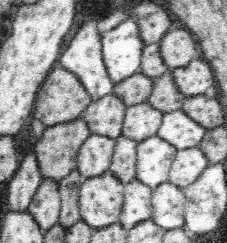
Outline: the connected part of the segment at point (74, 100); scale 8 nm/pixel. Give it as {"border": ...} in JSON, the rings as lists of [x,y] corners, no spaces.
{"border":[[[57,65],[38,90],[34,118],[45,128],[65,125],[80,118],[91,101],[78,79]]]}

